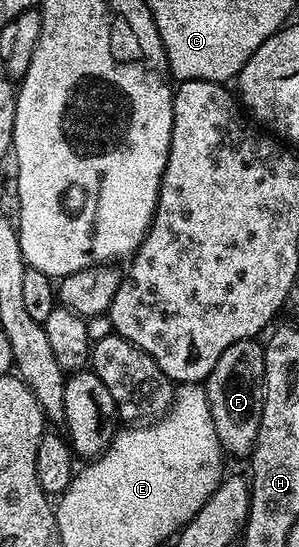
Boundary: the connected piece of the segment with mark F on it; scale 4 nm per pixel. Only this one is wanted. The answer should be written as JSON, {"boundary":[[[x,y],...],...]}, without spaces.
{"boundary":[[[255,338],[233,342],[233,346],[217,358],[217,366],[213,366],[208,374],[205,381],[207,397],[213,414],[213,426],[224,453],[231,455],[232,452],[235,456],[247,458],[255,448],[261,426],[264,378],[263,344]]]}

